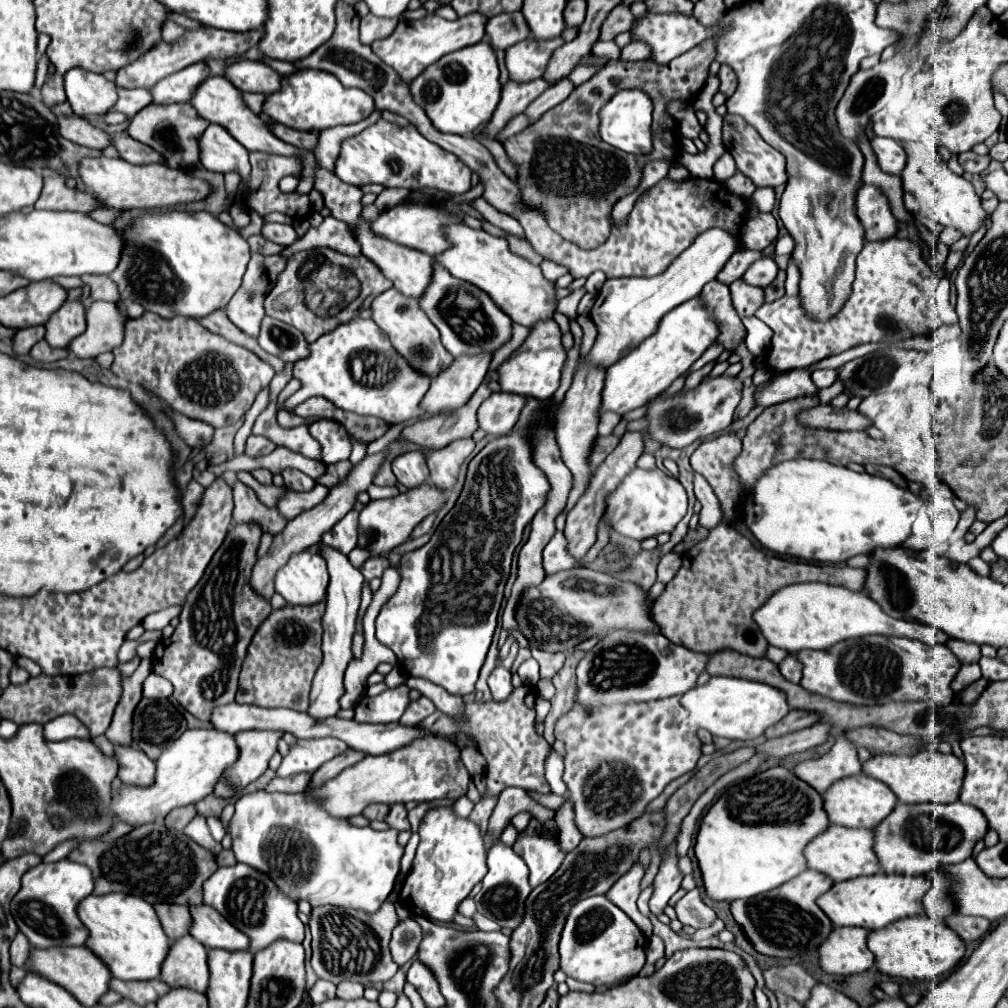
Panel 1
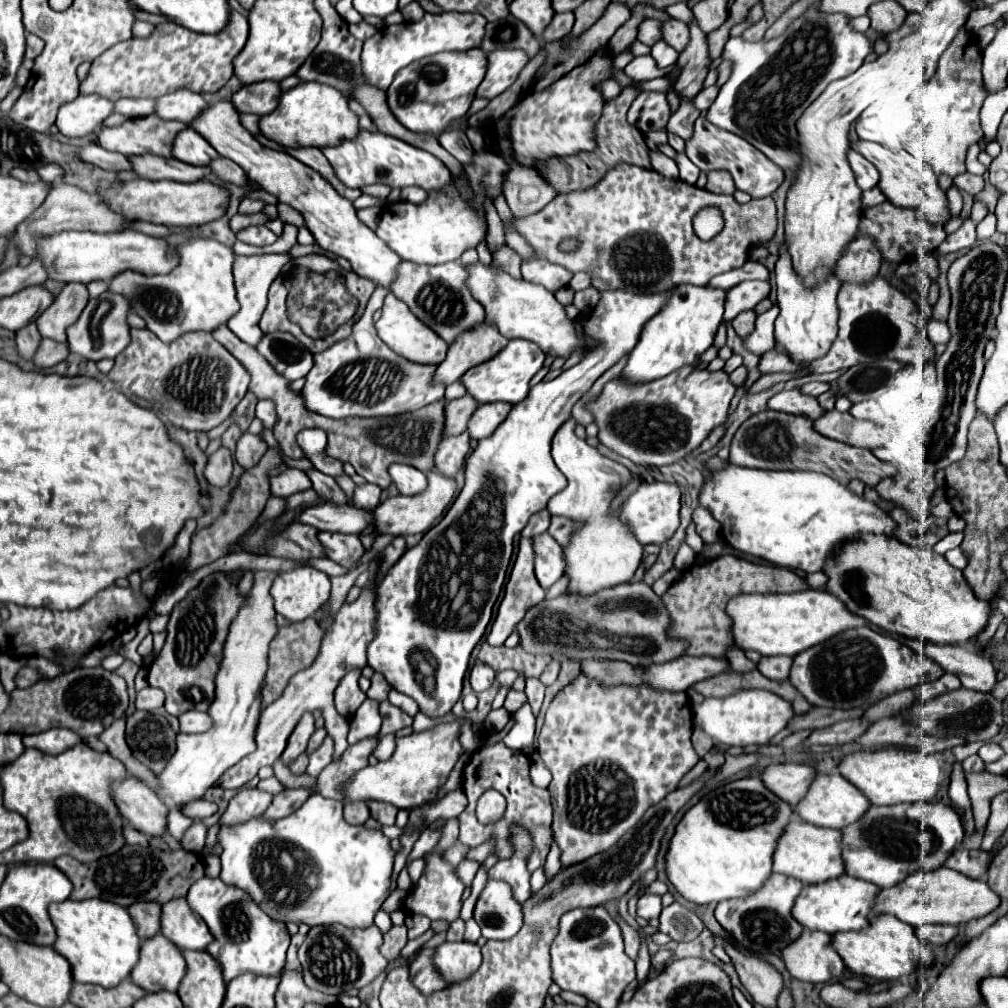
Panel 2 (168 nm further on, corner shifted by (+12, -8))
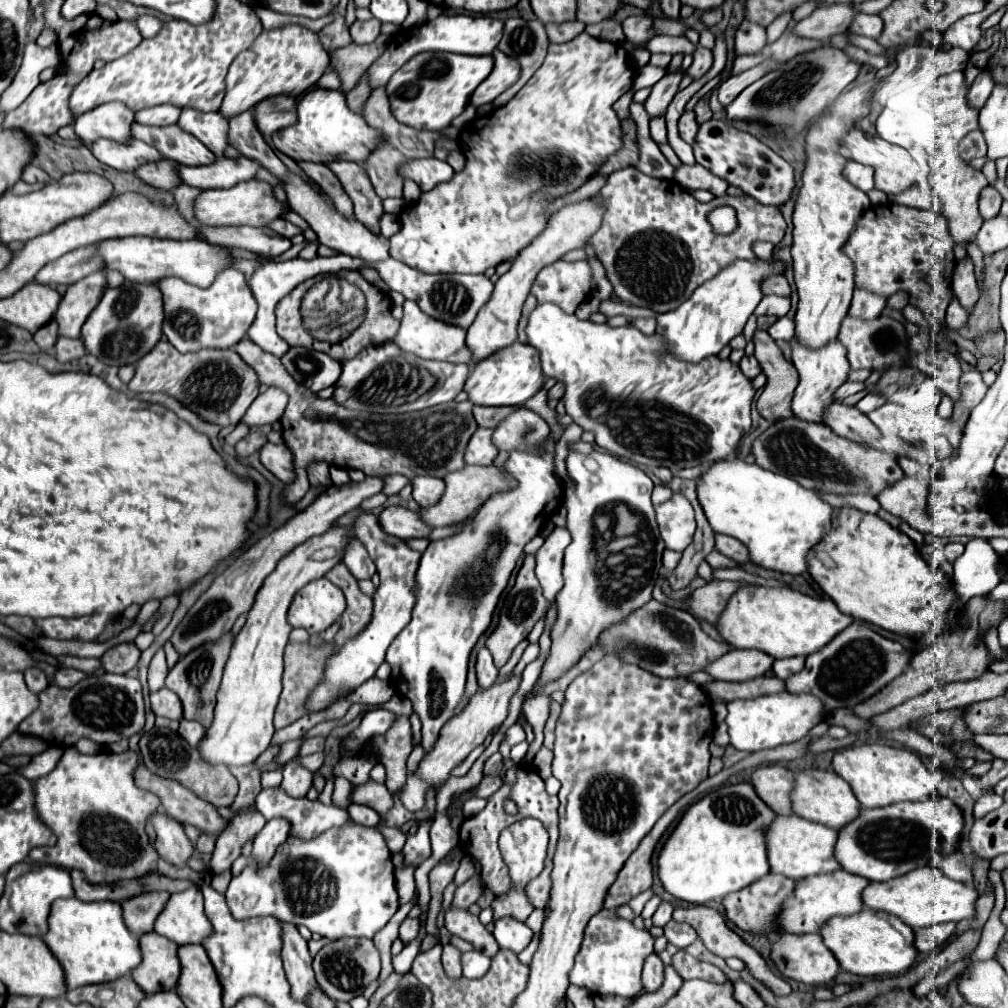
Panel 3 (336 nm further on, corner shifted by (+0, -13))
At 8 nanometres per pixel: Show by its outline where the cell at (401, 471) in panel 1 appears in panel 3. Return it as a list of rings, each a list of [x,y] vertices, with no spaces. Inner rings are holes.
[[[428,475],[412,479],[412,487],[414,487],[412,491],[414,501],[424,509],[436,505],[444,493],[444,481],[436,477],[428,477]]]

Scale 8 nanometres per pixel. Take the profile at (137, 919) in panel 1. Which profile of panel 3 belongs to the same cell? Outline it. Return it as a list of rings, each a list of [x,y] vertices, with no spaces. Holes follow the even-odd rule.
[[[76,897],[56,899],[48,917],[44,943],[64,965],[68,991],[88,983],[108,983],[130,973],[140,963],[138,939],[126,929],[122,909],[114,901],[76,901]]]

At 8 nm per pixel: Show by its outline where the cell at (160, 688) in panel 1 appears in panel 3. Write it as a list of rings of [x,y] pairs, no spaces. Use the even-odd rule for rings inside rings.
[[[162,687],[154,693],[150,693],[150,703],[152,703],[152,711],[160,717],[166,719],[182,719],[182,705],[180,699],[176,697],[176,693],[172,693],[170,689]]]

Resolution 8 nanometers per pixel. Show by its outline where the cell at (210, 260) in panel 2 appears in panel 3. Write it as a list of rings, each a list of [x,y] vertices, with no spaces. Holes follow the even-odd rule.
[[[234,267],[218,273],[216,281],[208,289],[200,289],[178,277],[166,277],[158,281],[158,287],[164,297],[164,335],[180,353],[200,349],[232,349],[256,319],[256,299],[246,285],[244,275]]]

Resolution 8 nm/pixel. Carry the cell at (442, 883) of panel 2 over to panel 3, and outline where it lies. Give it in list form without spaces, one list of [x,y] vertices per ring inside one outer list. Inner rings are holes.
[[[450,907],[446,911],[446,929],[452,935],[458,935],[464,941],[472,943],[472,947],[476,951],[484,951],[484,955],[488,955],[490,959],[500,951],[496,939],[490,935],[490,931],[486,931],[486,927],[478,921],[476,915],[470,915],[464,909]]]

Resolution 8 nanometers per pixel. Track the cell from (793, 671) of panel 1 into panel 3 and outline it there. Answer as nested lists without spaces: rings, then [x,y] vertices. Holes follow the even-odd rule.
[[[802,655],[800,657],[790,657],[790,659],[778,659],[778,661],[774,661],[772,669],[774,669],[778,679],[786,679],[786,677],[798,673],[804,667],[804,659],[806,657],[802,657]]]

